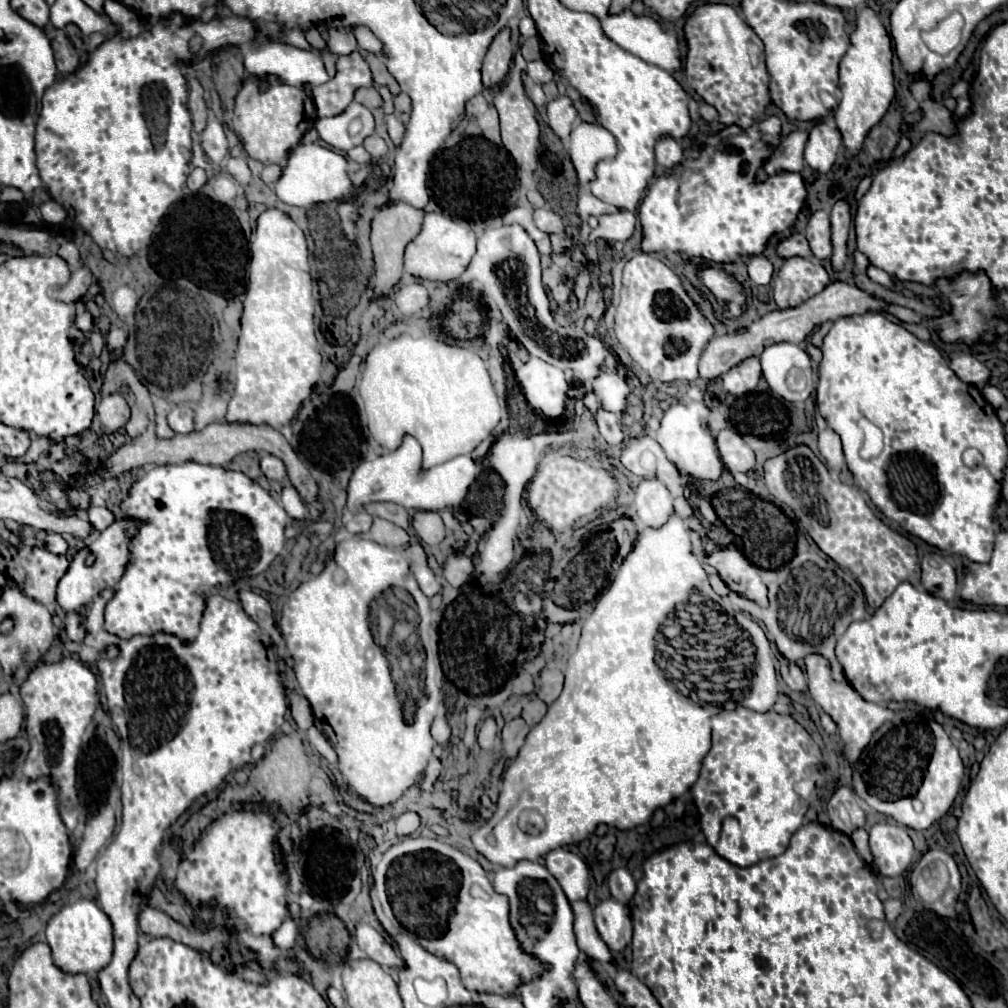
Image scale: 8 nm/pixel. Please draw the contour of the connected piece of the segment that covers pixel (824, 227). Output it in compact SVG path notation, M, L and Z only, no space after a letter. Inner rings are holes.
M818 210L810 216L810 222L806 226L806 238L810 242L810 250L816 260L826 260L832 254L830 216L824 210Z

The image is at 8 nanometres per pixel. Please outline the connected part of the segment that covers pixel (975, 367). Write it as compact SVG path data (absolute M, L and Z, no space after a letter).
M958 354L952 356L950 360L950 368L956 372L956 376L966 382L966 384L974 384L978 388L984 388L990 380L990 368L986 364L982 364L980 360L976 360L970 354Z

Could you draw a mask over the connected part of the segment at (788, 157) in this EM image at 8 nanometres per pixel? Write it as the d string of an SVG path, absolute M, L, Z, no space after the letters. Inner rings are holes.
M796 130L790 136L786 136L782 140L782 144L774 150L770 162L760 170L760 180L764 180L770 174L782 172L782 170L790 170L790 172L800 172L804 166L804 146L808 140L808 132L804 130Z

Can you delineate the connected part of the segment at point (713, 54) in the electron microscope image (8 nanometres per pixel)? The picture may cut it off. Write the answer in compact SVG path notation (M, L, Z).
M702 4L698 6L684 24L684 38L688 46L686 54L686 80L702 96L704 102L712 104L718 110L720 122L730 126L738 124L742 128L752 126L758 116L764 116L766 106L770 104L768 94L768 72L764 64L764 44L758 34L736 14L736 10L728 4Z

